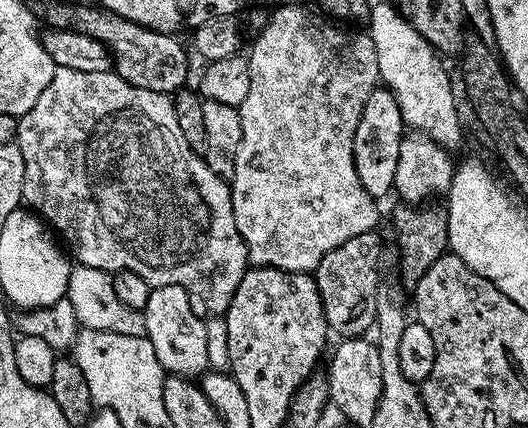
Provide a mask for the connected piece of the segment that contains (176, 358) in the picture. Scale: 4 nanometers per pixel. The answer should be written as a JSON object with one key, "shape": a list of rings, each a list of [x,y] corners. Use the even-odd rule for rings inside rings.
{"shape":[[[155,287],[149,291],[149,299],[143,311],[143,327],[145,337],[151,340],[151,348],[155,348],[155,356],[159,356],[159,364],[169,374],[178,374],[181,378],[196,379],[209,370],[207,360],[207,328],[206,319],[192,311],[192,300],[189,293],[181,287]]]}

